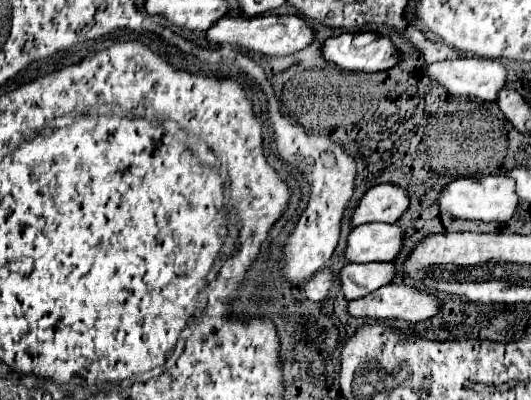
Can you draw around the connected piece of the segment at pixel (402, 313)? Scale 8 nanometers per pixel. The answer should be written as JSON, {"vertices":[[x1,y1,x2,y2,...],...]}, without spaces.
{"vertices":[[390,283,376,289,372,295,350,301,348,311,354,317,372,319,404,319,410,323,426,321,440,311,438,297,418,291,404,283]]}

